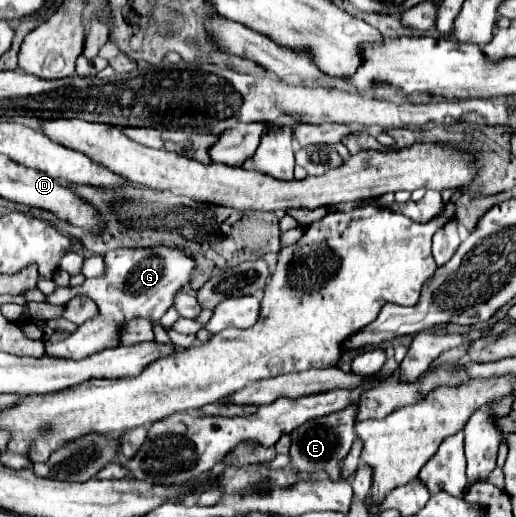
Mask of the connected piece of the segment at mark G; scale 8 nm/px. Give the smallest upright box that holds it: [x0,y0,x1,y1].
[45,248,193,360]

